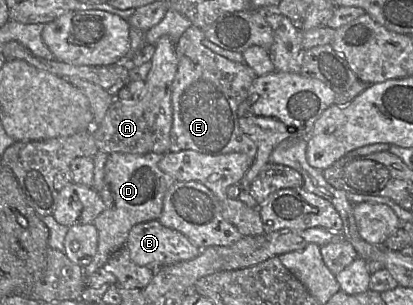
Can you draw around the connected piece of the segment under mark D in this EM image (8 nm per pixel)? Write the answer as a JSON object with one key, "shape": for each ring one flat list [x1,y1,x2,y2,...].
{"shape":[[157,153,109,155,105,166,104,185,100,191,105,209,93,222,98,231,98,248,92,261,83,267,85,284,89,276,104,267,114,252,125,246,129,231,134,225,159,219,165,194,175,182,174,178,164,173,158,166,163,155]]}

